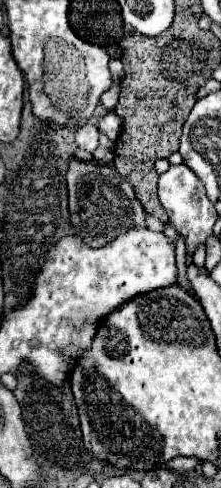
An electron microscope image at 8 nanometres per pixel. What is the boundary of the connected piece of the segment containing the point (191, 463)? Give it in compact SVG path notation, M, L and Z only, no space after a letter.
M175 457L167 463L167 467L171 469L177 469L177 471L193 471L201 461L199 459L193 459L193 457Z

